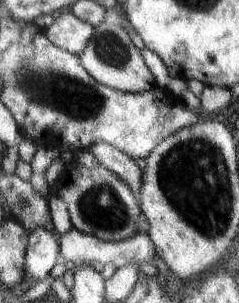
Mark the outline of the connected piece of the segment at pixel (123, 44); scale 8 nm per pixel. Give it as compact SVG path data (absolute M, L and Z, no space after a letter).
M101 21L94 28L87 47L79 53L77 59L91 79L95 79L97 83L110 89L126 93L141 93L141 91L149 91L157 86L140 50L135 47L133 41L129 39L127 31L120 25Z

